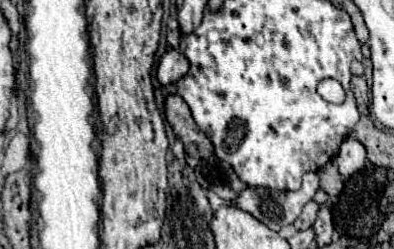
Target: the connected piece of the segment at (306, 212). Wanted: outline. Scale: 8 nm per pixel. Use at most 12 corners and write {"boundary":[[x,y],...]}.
{"boundary":[[308,202],[296,220],[296,230],[314,224],[318,204]]}

